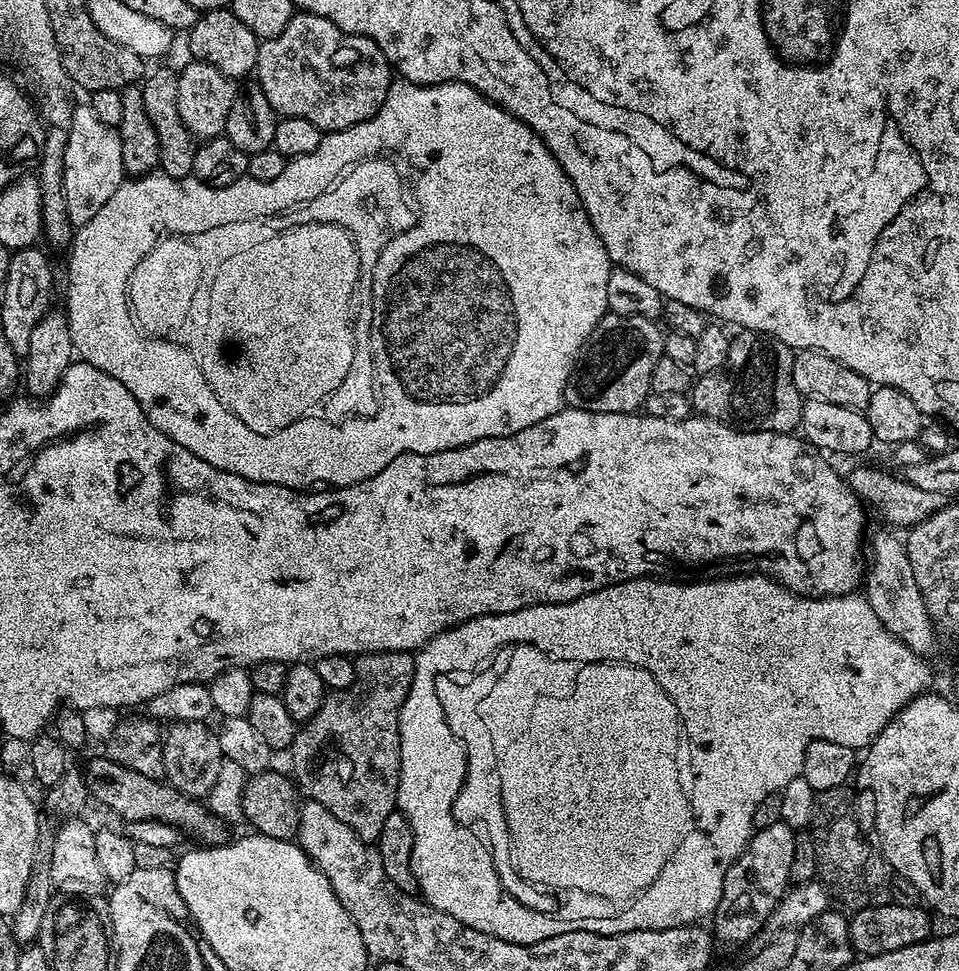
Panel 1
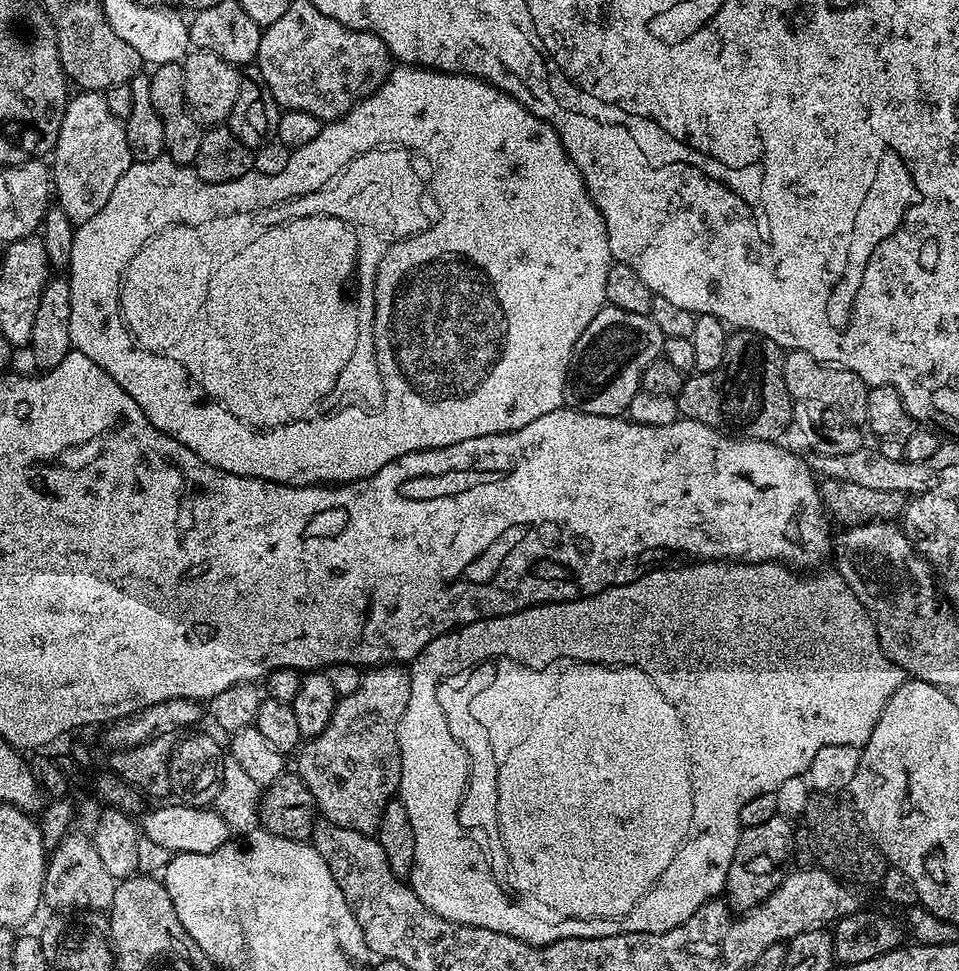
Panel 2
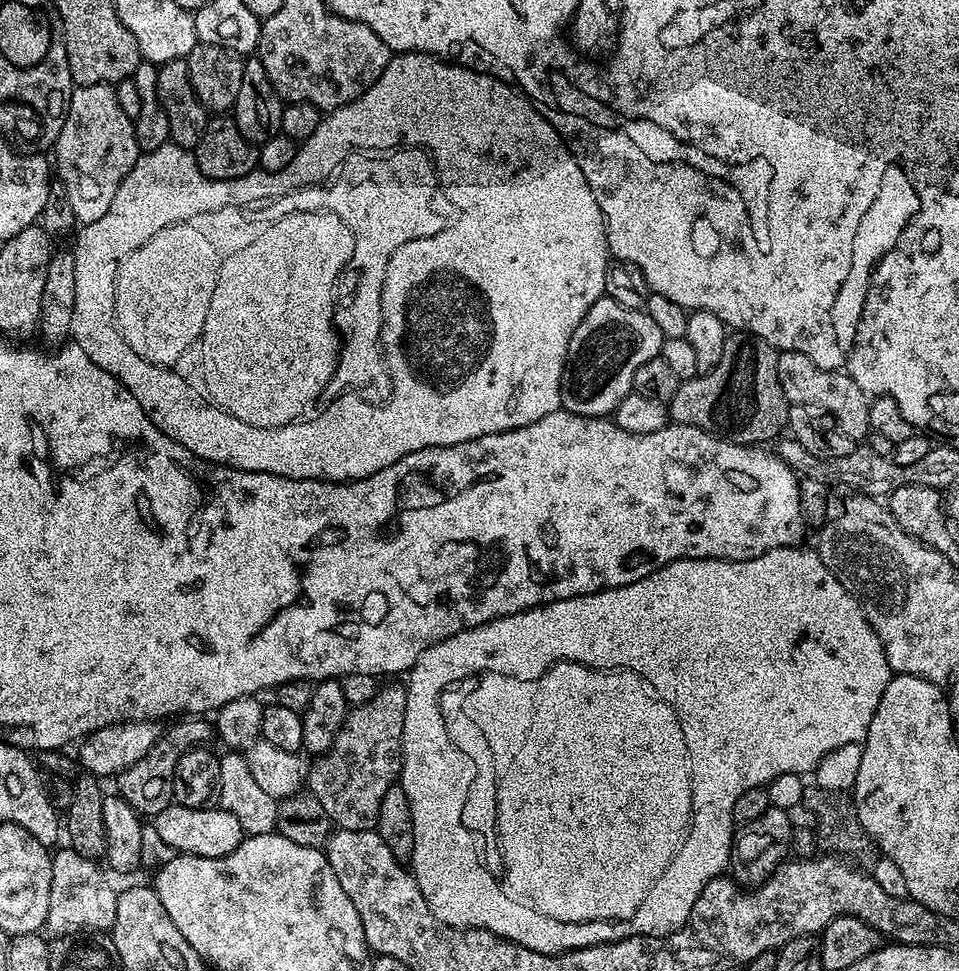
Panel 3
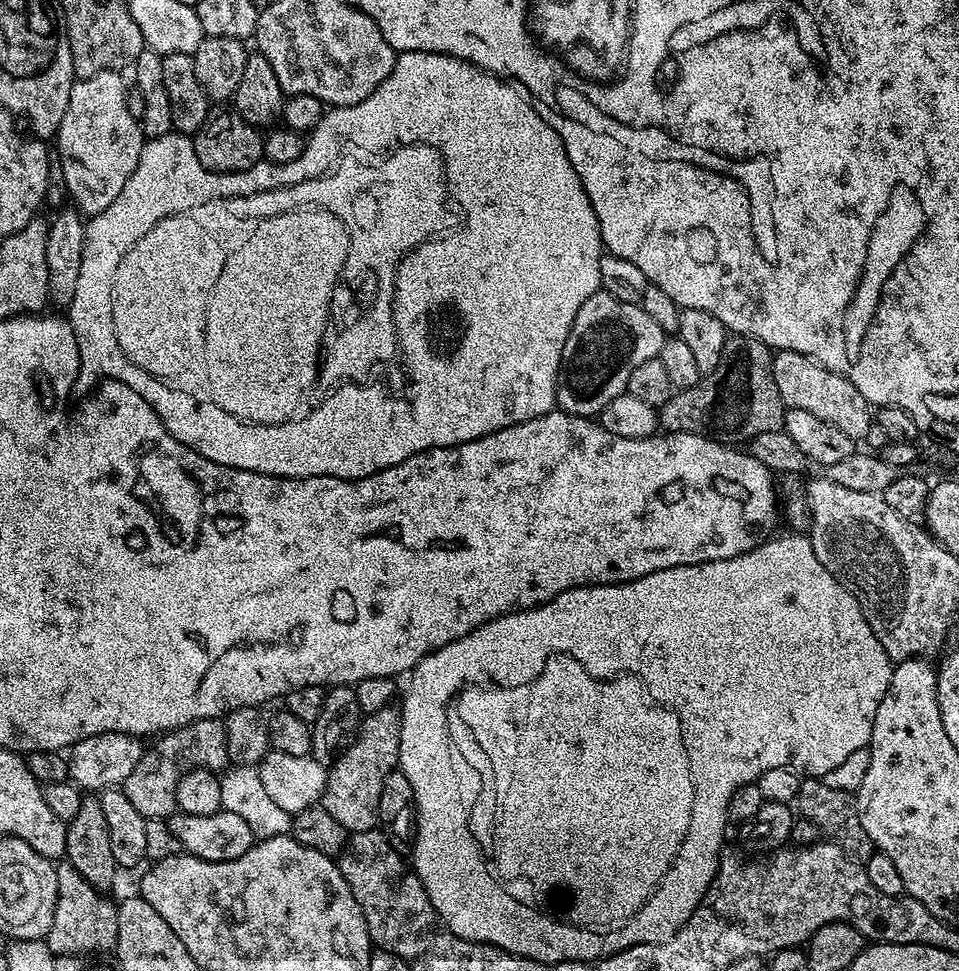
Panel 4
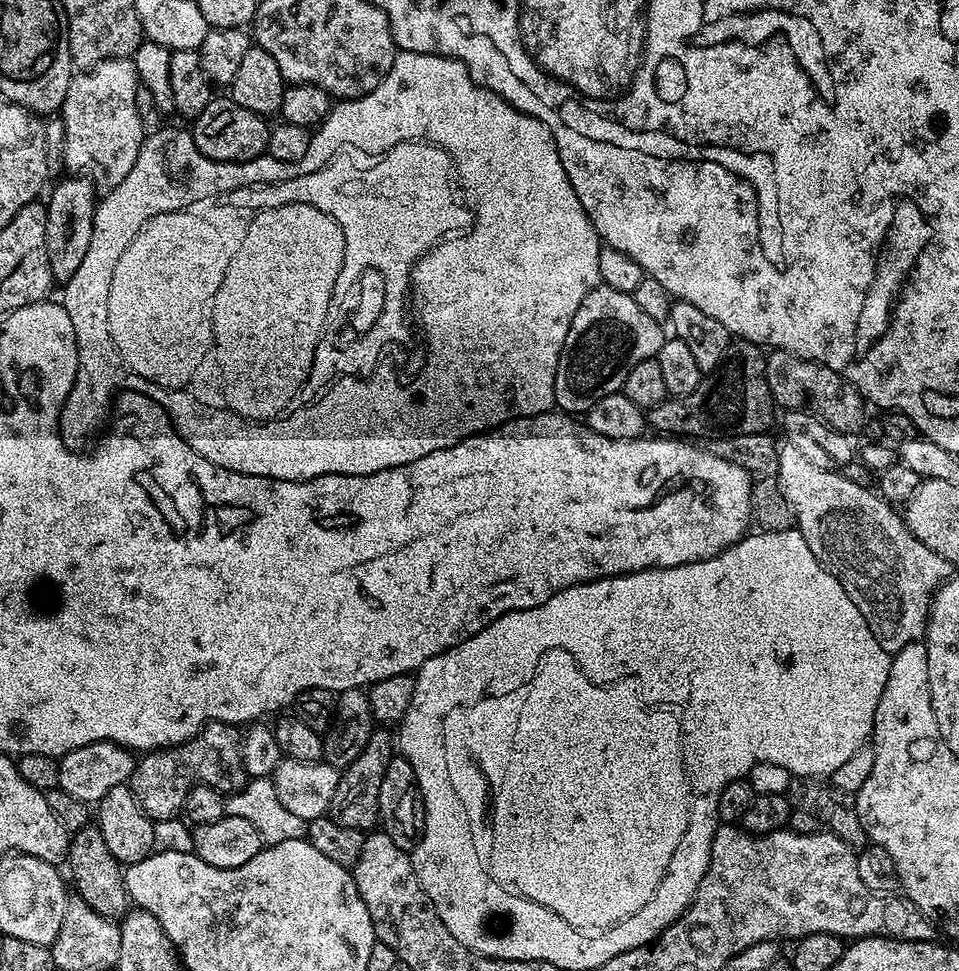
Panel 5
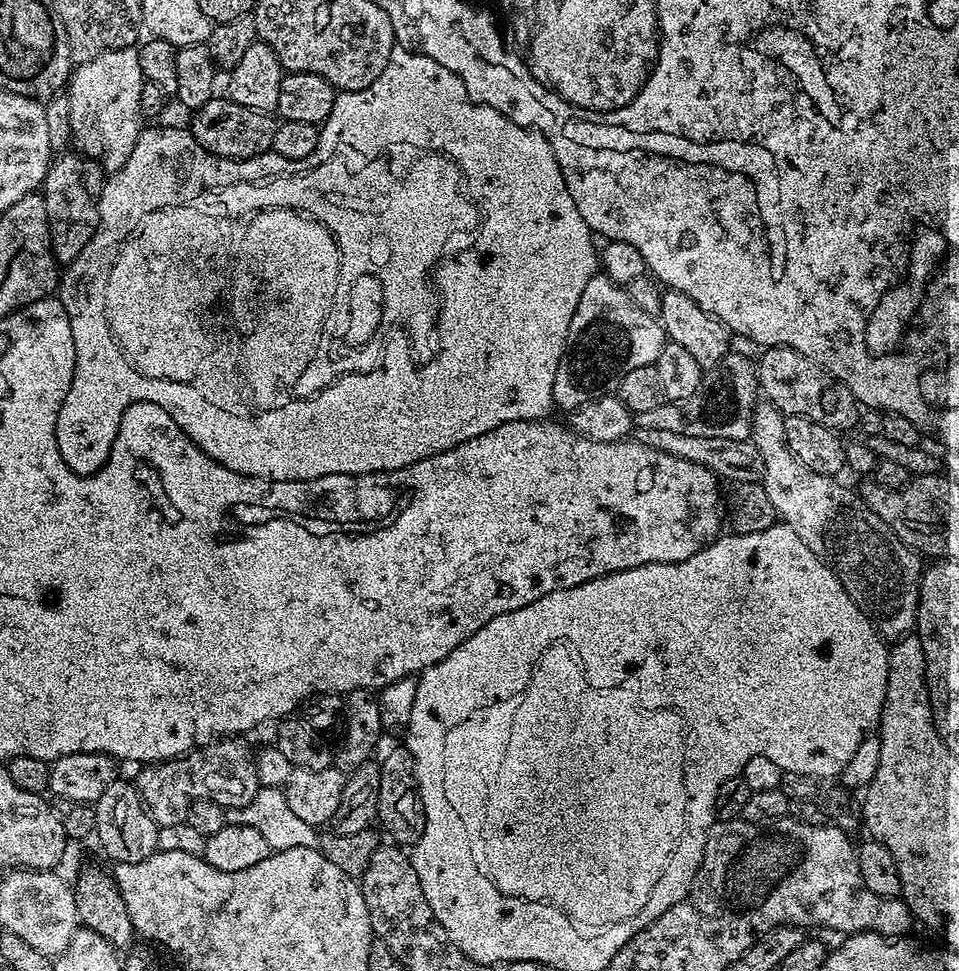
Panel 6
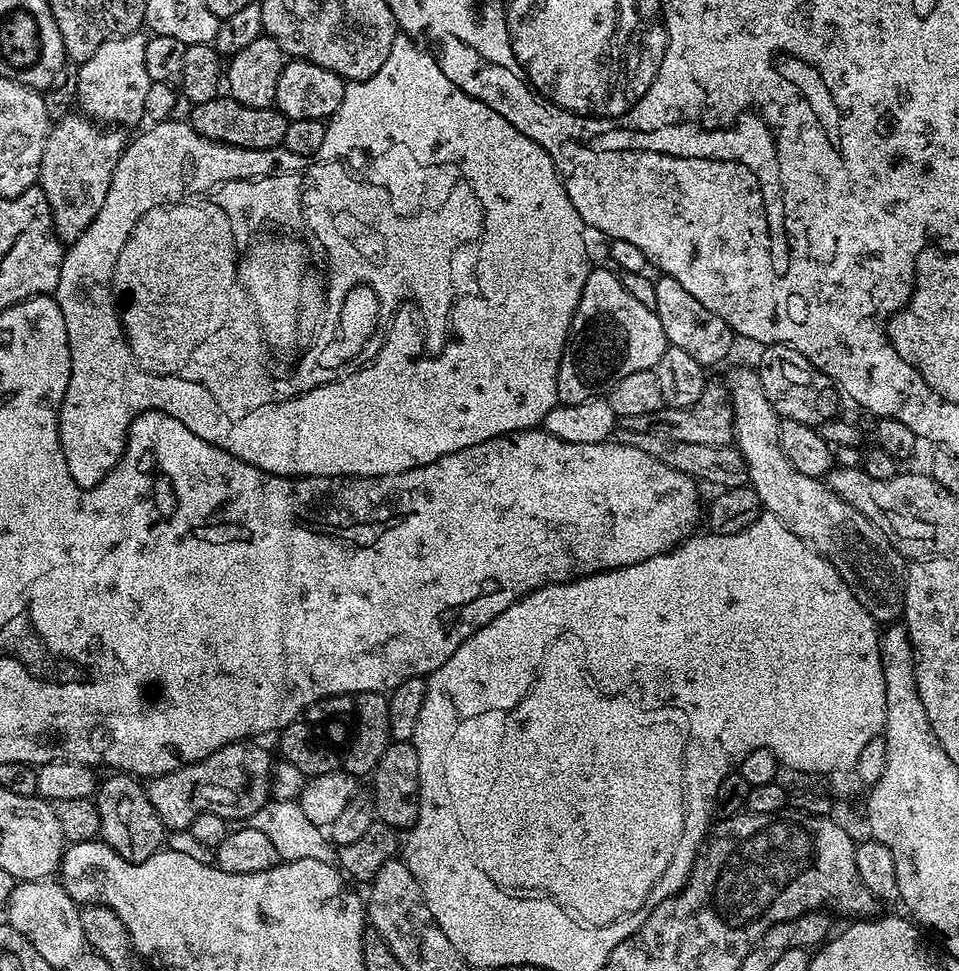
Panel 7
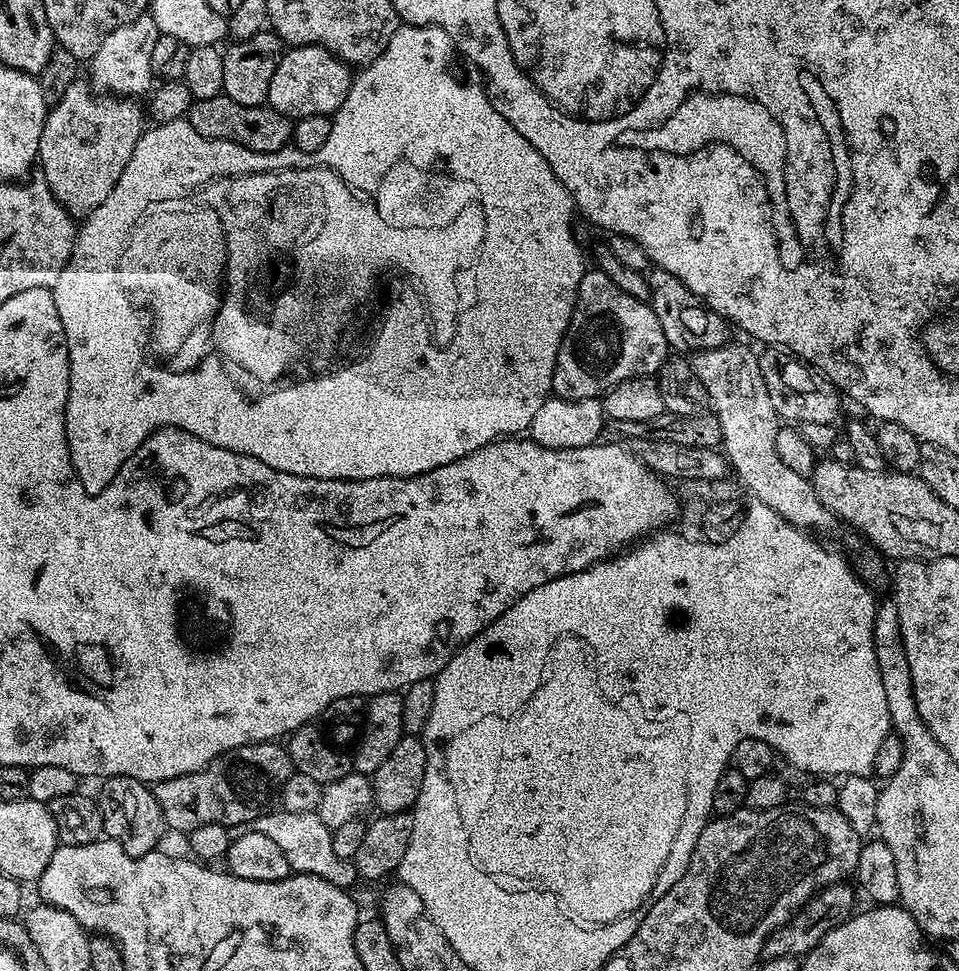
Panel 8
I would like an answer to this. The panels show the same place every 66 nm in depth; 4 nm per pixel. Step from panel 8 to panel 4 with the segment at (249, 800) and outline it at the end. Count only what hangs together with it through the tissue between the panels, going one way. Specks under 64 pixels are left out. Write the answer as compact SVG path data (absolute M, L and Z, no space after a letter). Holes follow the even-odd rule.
M219 719L199 720L189 724L187 728L177 728L165 732L155 741L153 748L149 747L144 757L134 766L130 778L126 778L122 790L134 810L142 814L145 820L164 820L177 811L176 791L180 777L186 771L184 759L192 752L192 768L209 768L217 774L223 773L229 767L227 754L227 730Z

